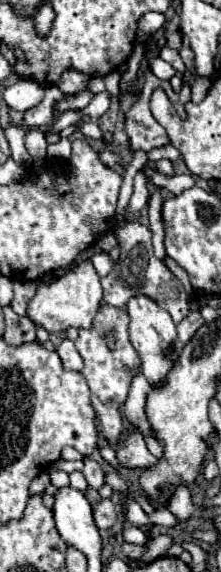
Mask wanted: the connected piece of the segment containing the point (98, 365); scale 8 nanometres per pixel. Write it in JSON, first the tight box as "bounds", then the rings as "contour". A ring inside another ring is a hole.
{"bounds":[75,305,139,445],"contour":[[[101,305],[95,319],[93,319],[93,327],[91,329],[81,329],[79,337],[75,341],[77,351],[83,357],[83,375],[89,383],[91,389],[91,407],[99,419],[99,431],[101,435],[117,445],[121,441],[121,435],[125,433],[125,425],[123,425],[123,417],[121,417],[121,407],[127,399],[127,391],[131,385],[131,379],[139,367],[139,359],[137,359],[137,351],[129,341],[129,333],[127,333],[127,325],[129,325],[129,315],[125,309],[121,307],[113,307],[113,305]],[[113,333],[113,349],[109,349],[107,345],[107,335]]]}

